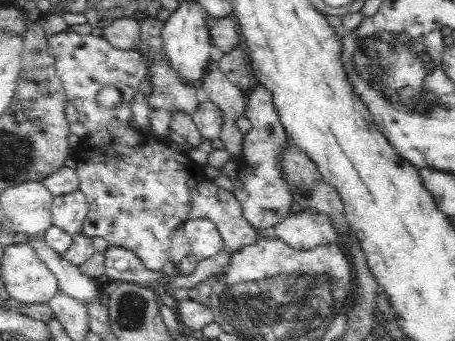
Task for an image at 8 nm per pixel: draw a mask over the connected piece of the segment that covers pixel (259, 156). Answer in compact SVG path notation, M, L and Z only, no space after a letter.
M261 84L254 88L251 94L249 94L249 100L247 100L246 103L244 116L248 118L252 128L248 133L244 134L243 142L241 142L241 164L238 164L237 162L236 179L234 180L234 189L232 190L232 193L241 203L245 220L253 228L256 230L265 228L272 231L276 224L279 224L279 222L293 214L291 211L291 205L294 203L292 190L290 189L288 182L284 179L282 166L280 165L280 156L288 147L289 138L275 111L271 93Z

